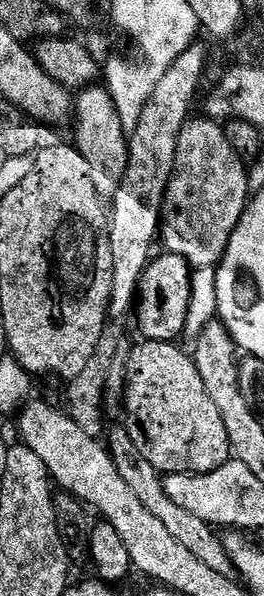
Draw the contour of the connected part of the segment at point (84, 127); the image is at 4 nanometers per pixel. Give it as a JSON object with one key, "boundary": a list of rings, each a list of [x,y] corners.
{"boundary":[[[86,87],[76,95],[73,104],[73,142],[89,164],[89,177],[93,179],[93,188],[97,188],[100,198],[111,200],[114,199],[117,188],[121,188],[131,148],[128,131],[123,131],[124,115],[118,111],[107,88],[97,87]]]}

